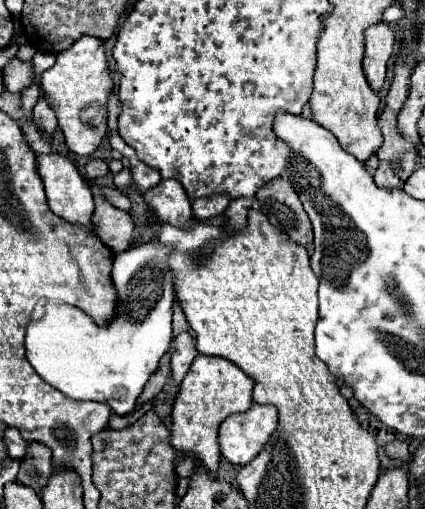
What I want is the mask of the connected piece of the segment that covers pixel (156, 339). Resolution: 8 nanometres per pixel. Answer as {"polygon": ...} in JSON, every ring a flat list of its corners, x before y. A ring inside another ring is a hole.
{"polygon":[[153,240,133,250,121,252,115,256,113,266,113,284,119,294,117,316,107,326,95,326,79,308,67,304,47,304,47,314,39,322,29,322,25,348,27,360,35,372,53,388,61,390,65,396,75,400,95,400,111,406,115,414,129,414,137,406,137,398,143,392,149,376,155,372,161,356,169,350,171,344,171,320,173,320,173,302,175,302,175,282,173,272,167,264,171,246,163,246]]}

